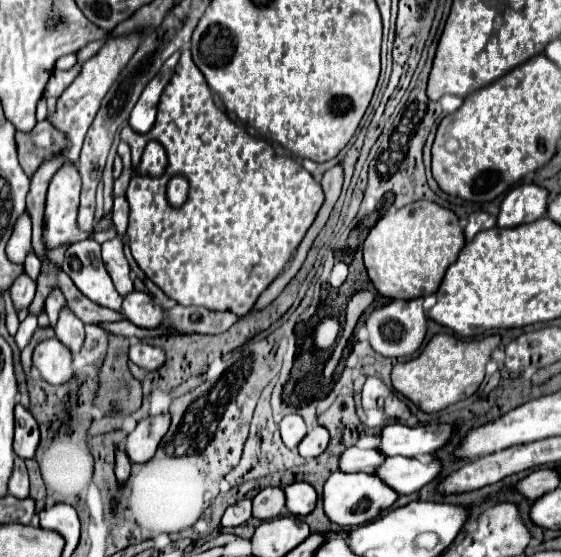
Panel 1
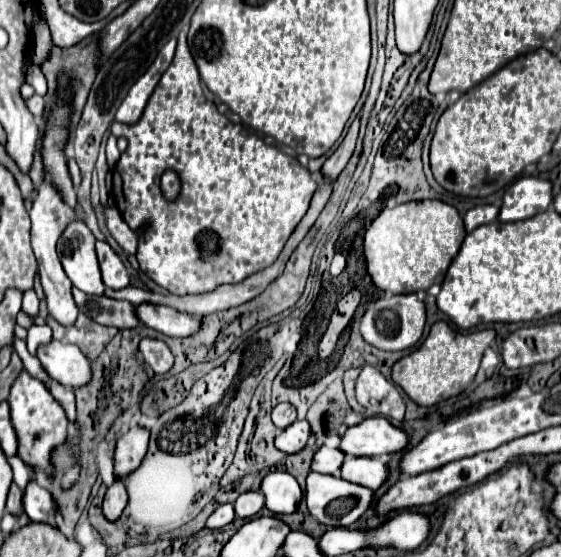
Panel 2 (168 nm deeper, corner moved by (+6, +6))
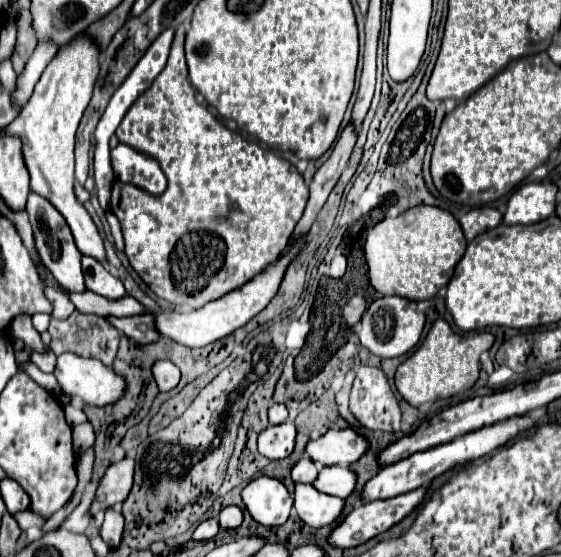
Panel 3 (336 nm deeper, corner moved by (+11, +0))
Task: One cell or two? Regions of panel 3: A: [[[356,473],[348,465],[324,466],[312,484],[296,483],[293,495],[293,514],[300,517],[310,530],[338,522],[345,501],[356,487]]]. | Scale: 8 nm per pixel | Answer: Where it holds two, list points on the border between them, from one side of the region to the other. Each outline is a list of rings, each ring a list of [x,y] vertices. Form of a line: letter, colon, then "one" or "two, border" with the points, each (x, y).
A: two, border (311, 485), (318, 491), (336, 495), (343, 499)

